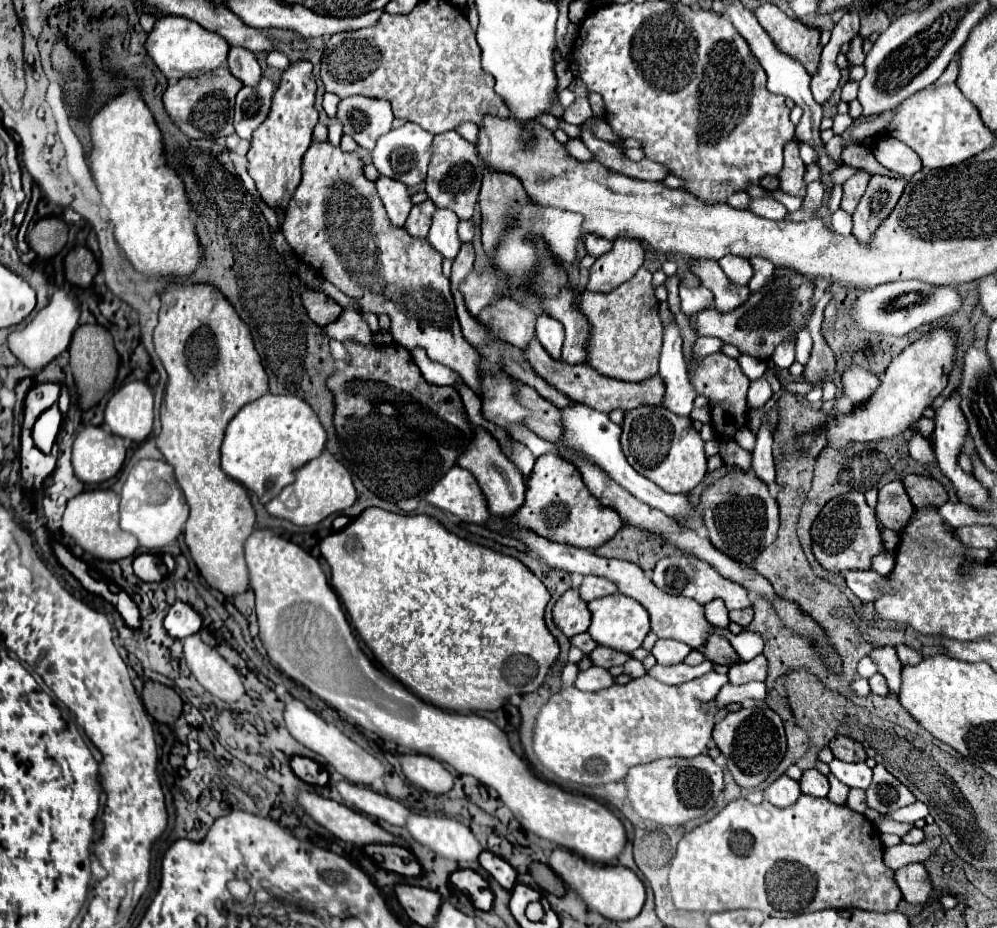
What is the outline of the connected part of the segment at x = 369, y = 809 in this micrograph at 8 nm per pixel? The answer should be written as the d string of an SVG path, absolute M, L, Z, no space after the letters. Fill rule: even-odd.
M340 781L336 789L350 807L354 807L356 811L364 815L370 815L370 817L376 817L376 819L382 819L400 827L406 823L406 817L410 811L388 795L380 795L364 785L354 785L350 781Z

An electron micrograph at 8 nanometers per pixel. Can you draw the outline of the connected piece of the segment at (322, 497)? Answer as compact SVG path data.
M324 449L316 459L312 459L312 463L306 463L304 467L296 469L294 483L284 487L280 495L268 501L266 511L274 517L292 521L294 525L316 525L328 515L348 509L354 501L356 501L356 489L352 485L348 469Z

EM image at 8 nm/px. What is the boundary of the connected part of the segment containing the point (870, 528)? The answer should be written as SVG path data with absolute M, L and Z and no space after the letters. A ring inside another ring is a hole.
M850 491L830 499L812 523L812 549L816 559L832 573L844 569L870 569L870 559L884 551L880 541L880 525L874 511L858 491Z

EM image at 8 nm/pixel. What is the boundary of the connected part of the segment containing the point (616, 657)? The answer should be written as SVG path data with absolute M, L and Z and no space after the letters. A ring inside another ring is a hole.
M598 645L588 657L590 657L592 665L604 667L604 669L610 669L610 667L614 667L614 665L622 665L626 659L630 659L630 655L618 653L618 651L614 651L614 649L608 649L608 647L602 647L602 645Z

